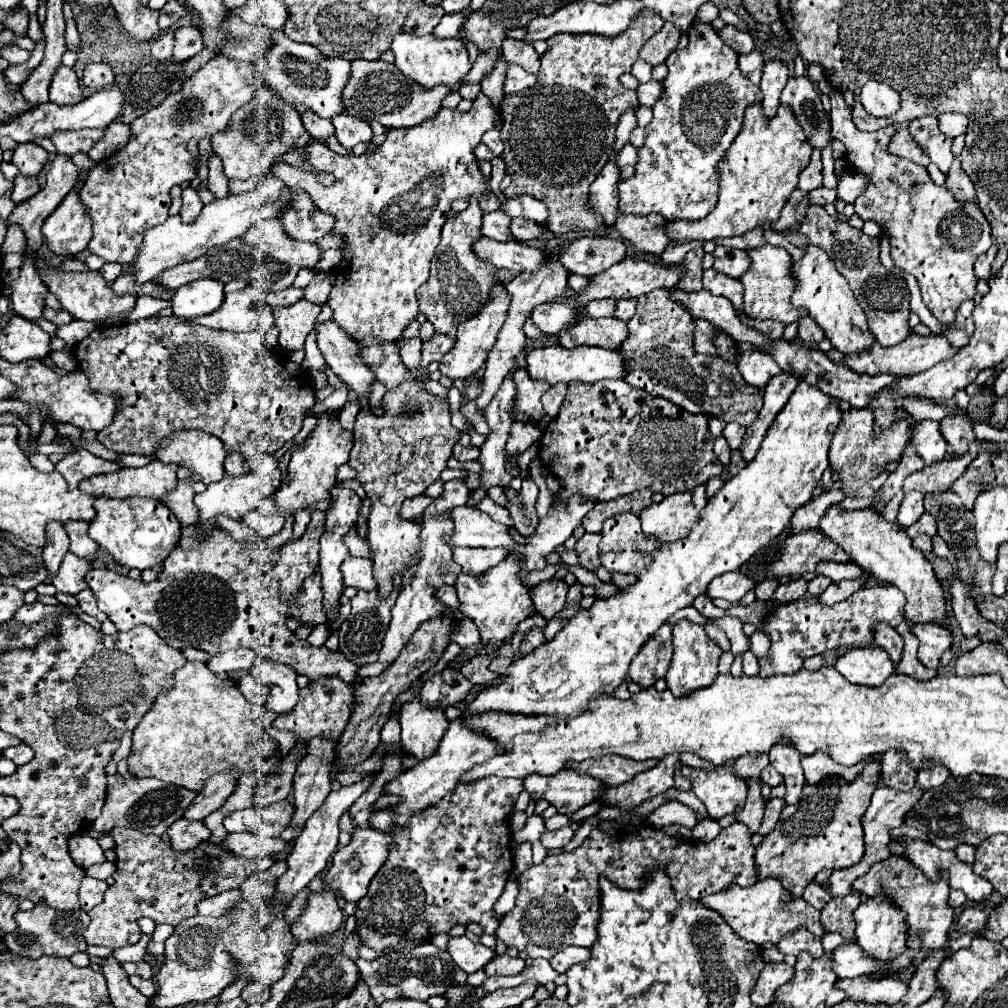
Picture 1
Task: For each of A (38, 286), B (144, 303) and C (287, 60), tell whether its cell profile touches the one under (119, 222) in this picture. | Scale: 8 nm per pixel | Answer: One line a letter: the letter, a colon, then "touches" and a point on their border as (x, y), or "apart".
A: apart
B: apart
C: touches (260, 75)

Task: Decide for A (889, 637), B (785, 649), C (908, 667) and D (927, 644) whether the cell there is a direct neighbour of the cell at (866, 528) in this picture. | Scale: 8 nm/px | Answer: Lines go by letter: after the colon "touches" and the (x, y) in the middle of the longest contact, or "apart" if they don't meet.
A: apart
B: touches (902, 592)
C: touches (909, 619)
D: touches (926, 622)

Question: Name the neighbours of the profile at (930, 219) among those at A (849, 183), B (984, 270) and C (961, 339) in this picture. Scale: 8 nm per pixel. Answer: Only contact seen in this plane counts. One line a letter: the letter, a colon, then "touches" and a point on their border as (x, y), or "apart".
A: touches (865, 186)
B: touches (976, 260)
C: touches (958, 308)

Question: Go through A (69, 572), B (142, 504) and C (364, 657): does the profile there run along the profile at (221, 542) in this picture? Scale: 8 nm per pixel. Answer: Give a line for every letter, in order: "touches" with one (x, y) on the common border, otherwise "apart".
A: touches (84, 576)
B: touches (169, 554)
C: touches (349, 658)

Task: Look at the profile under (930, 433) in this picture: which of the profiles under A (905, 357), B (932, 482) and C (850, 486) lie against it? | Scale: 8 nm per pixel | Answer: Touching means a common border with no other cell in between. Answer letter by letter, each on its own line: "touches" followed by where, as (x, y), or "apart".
A: apart
B: touches (935, 462)
C: touches (908, 432)

